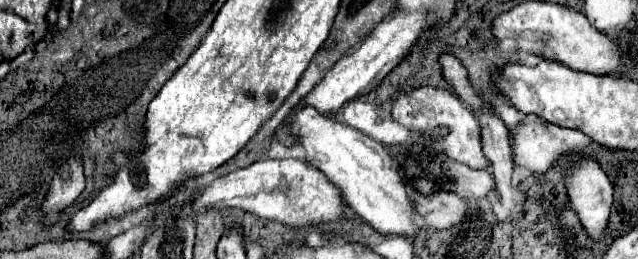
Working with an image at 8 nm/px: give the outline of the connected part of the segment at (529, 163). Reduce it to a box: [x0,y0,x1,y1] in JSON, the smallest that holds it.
[509,114,593,174]

